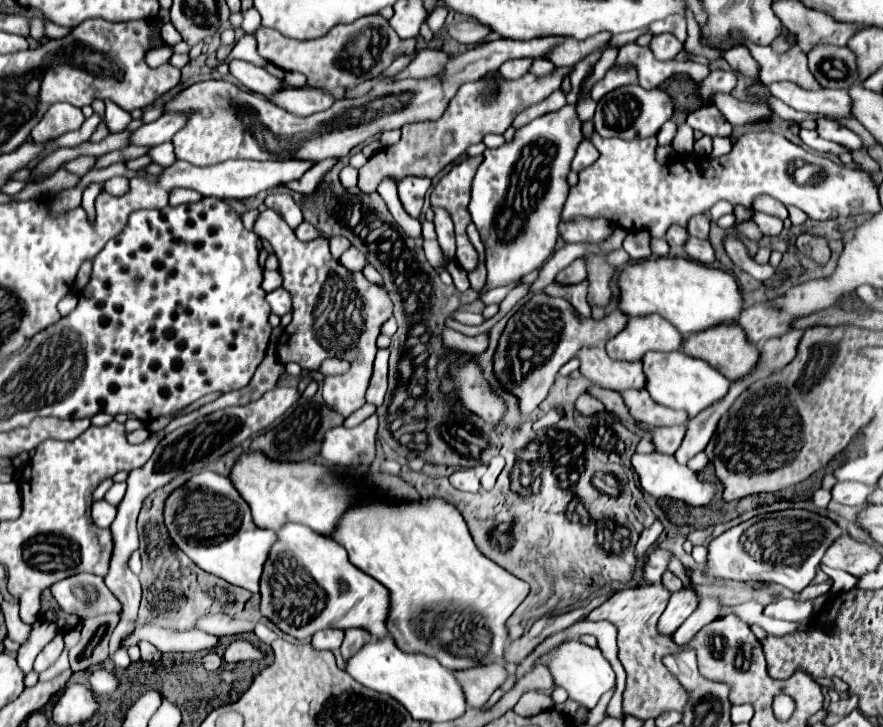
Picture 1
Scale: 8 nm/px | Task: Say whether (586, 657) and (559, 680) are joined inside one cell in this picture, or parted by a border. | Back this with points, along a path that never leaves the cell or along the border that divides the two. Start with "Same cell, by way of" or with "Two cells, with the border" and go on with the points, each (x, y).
Same cell, by way of (577, 671)

